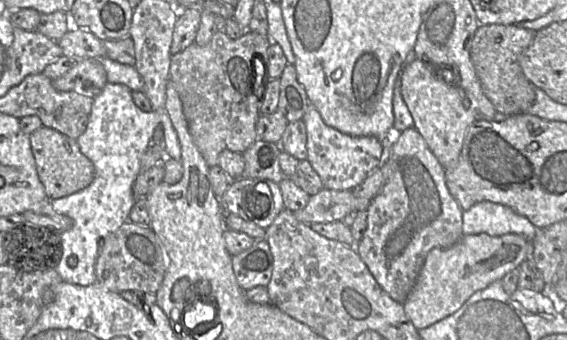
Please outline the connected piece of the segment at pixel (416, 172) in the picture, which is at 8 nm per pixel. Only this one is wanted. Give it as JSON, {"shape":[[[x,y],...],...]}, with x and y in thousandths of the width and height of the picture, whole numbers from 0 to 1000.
{"shape":[[[730,374],[697,394],[684,415],[677,476],[684,485],[684,521],[674,556],[653,588],[646,621],[647,665],[626,735],[670,844],[693,882],[711,894],[753,747],[767,729],[794,726],[817,694],[817,618],[788,553],[785,497]]]}

